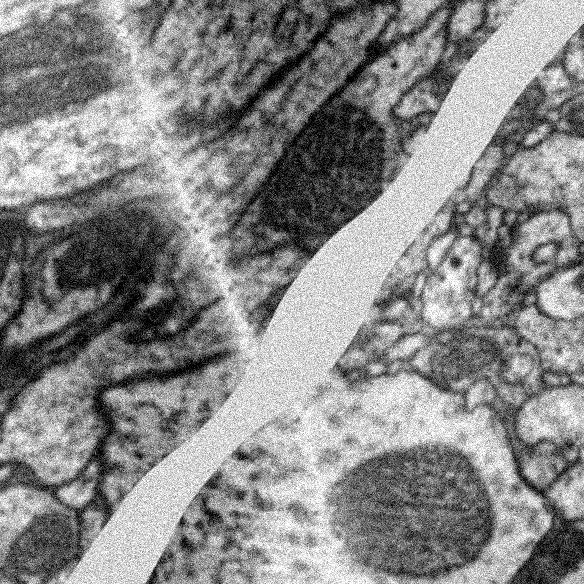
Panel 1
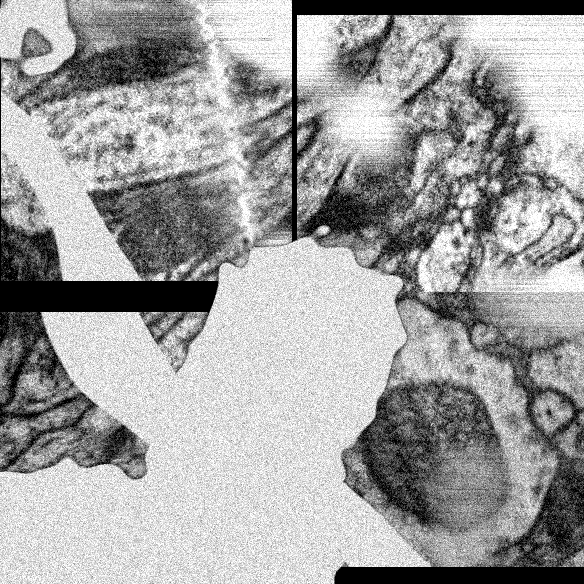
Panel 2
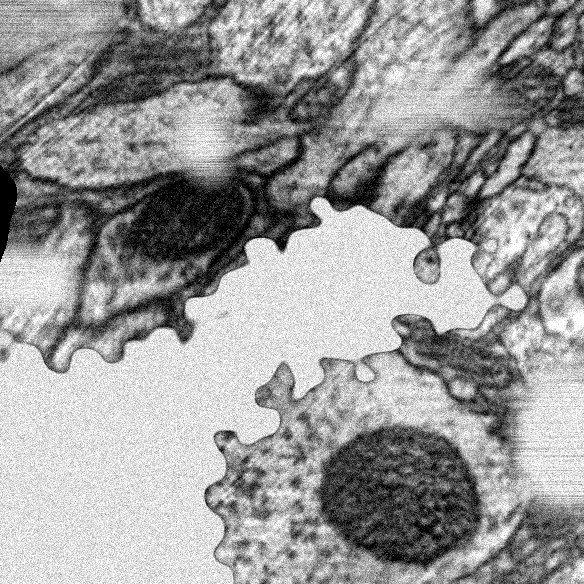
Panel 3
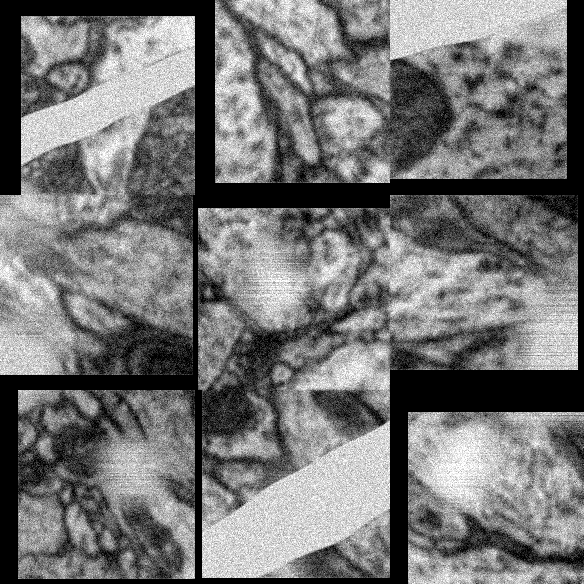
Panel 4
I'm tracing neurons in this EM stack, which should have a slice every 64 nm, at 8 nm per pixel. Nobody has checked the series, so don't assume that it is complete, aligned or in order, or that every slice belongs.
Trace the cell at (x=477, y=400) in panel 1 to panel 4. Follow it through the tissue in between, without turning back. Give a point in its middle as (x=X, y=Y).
(x=280, y=373)

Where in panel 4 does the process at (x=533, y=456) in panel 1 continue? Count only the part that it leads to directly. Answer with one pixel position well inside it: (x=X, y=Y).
(x=73, y=77)

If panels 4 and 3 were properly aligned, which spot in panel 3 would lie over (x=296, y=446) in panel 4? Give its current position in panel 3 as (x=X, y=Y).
(x=81, y=274)

